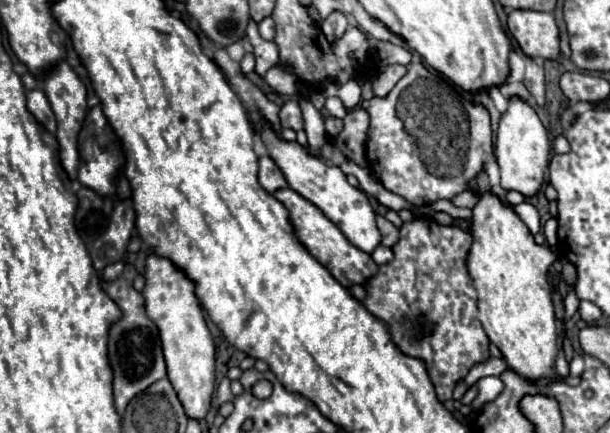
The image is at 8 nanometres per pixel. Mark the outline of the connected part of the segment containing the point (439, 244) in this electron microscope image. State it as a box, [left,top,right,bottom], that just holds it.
[363,217,489,403]

